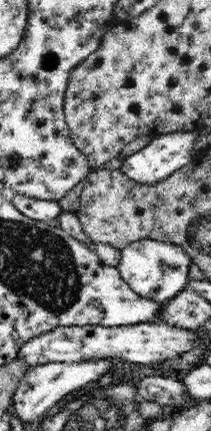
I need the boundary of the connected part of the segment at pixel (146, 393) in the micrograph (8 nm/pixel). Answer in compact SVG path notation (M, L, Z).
M146 376L136 384L136 390L143 400L157 402L160 406L187 408L193 404L184 404L183 392L185 387L181 386L178 376Z

